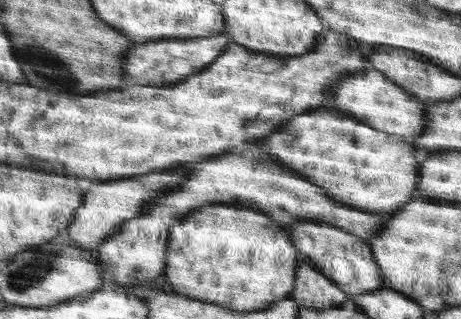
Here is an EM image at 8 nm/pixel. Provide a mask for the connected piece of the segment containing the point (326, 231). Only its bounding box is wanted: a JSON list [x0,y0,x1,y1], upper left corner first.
[287,220,385,295]

